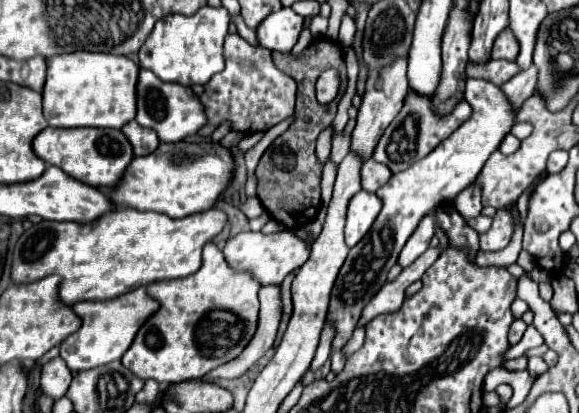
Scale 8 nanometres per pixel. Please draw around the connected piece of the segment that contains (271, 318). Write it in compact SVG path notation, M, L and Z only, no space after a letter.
M262 286L260 288L260 322L258 330L252 338L252 342L246 346L246 352L242 352L238 358L234 358L228 364L222 364L208 372L202 380L214 382L216 378L240 378L250 366L254 366L274 344L278 324L282 318L282 298L280 298L280 286Z

